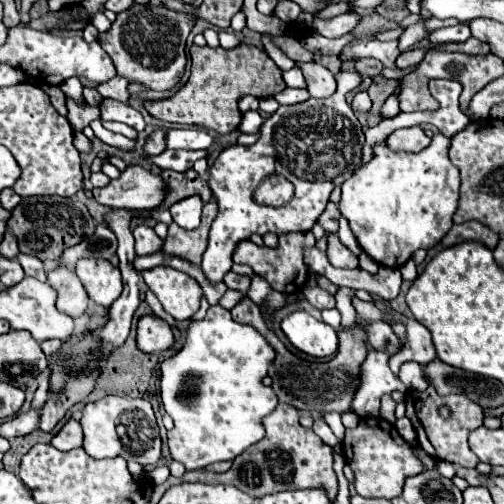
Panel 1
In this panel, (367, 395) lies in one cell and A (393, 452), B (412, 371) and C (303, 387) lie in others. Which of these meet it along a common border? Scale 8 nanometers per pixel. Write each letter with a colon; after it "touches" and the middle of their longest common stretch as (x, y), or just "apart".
A: touches (369, 416)
B: touches (402, 382)
C: touches (358, 377)

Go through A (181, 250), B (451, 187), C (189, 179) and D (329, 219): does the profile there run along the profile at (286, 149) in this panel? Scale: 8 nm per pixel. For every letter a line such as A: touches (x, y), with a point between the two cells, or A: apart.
A: touches (209, 230)
B: touches (351, 173)
C: touches (209, 189)
D: touches (322, 212)

